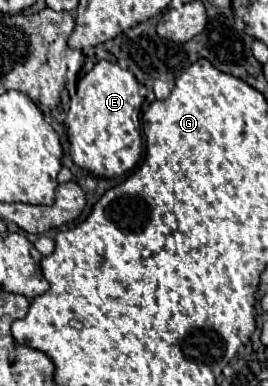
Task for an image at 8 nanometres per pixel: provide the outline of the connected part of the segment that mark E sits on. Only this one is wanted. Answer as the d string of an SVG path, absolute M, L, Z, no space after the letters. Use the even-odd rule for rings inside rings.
M99 60L91 72L66 84L70 108L65 121L73 162L95 176L121 176L133 170L141 156L141 106L137 78L109 60Z

